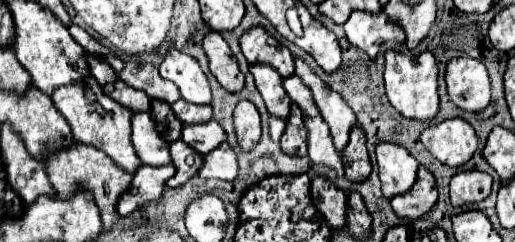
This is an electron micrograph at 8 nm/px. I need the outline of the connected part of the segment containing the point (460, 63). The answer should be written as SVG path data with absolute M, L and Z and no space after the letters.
M453 58L447 62L447 92L451 100L467 110L481 112L489 106L491 100L491 84L487 76L487 68L473 58Z

